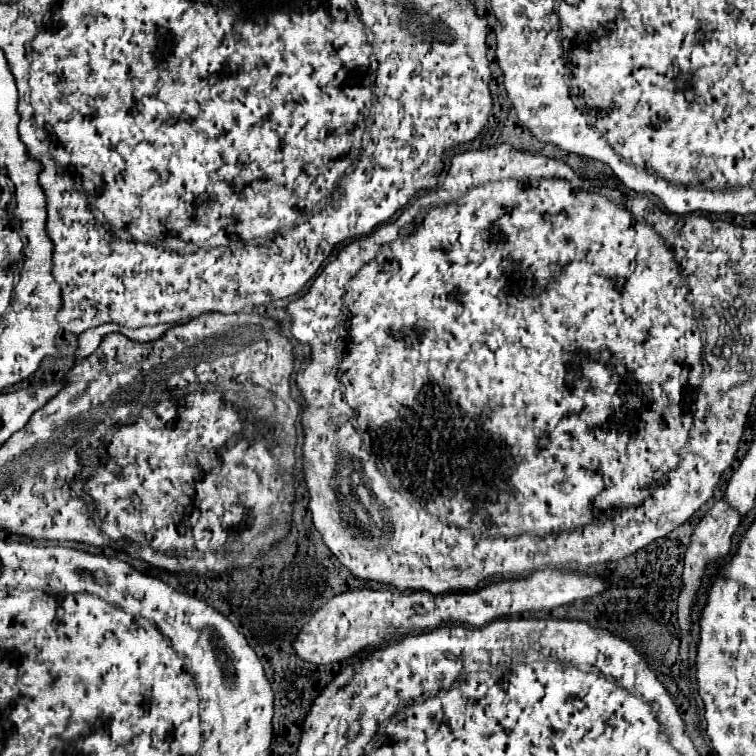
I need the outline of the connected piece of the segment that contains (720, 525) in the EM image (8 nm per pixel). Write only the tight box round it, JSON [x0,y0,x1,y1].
[678,500,742,634]

